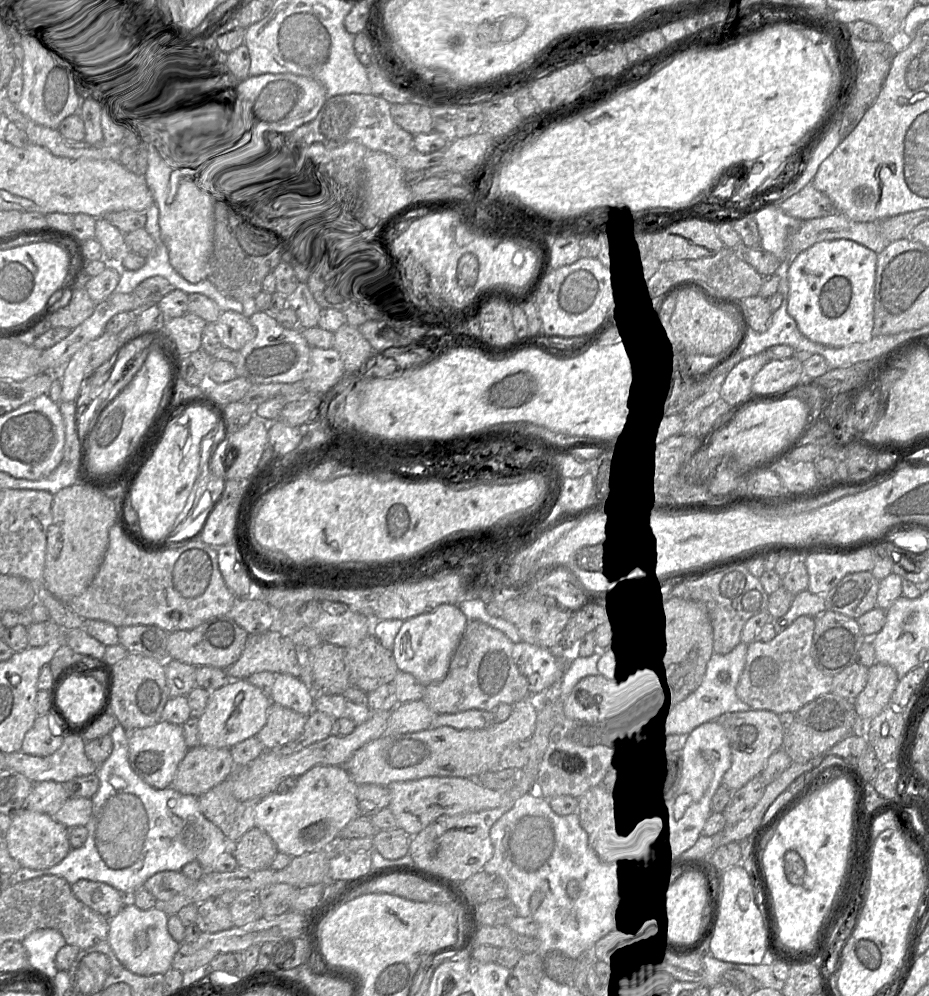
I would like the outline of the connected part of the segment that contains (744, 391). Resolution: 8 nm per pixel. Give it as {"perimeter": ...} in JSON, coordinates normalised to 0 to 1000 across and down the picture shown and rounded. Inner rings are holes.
{"perimeter":[[[823,352],[799,360],[783,377],[775,391],[775,399],[790,409],[809,395],[813,377],[828,362]]]}

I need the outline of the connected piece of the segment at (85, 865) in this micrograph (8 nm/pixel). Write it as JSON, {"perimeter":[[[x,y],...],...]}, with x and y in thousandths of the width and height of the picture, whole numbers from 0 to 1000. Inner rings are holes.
{"perimeter":[[[126,726],[118,736],[122,753],[107,768],[104,779],[108,789],[99,803],[99,817],[91,828],[95,838],[85,851],[76,851],[72,859],[59,869],[48,872],[48,878],[69,882],[74,888],[86,883],[111,886],[129,896],[145,896],[169,876],[195,874],[201,866],[212,863],[220,877],[230,874],[230,864],[243,852],[243,839],[223,822],[215,813],[213,799],[196,797],[184,789],[168,792],[157,786],[142,772],[138,761],[139,734]]]}

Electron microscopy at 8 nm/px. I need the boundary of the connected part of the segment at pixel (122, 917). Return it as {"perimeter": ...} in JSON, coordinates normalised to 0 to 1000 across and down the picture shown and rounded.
{"perimeter":[[[145,908],[133,910],[117,924],[116,947],[129,967],[140,976],[151,980],[178,978],[185,972],[185,964],[195,947],[182,937],[181,918],[168,911],[152,914]]]}

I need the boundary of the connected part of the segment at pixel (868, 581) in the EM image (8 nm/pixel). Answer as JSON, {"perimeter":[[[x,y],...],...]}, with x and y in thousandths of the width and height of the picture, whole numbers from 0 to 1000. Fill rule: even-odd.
{"perimeter":[[[938,573],[912,576],[887,596],[889,612],[922,621],[943,608],[946,585]]]}

